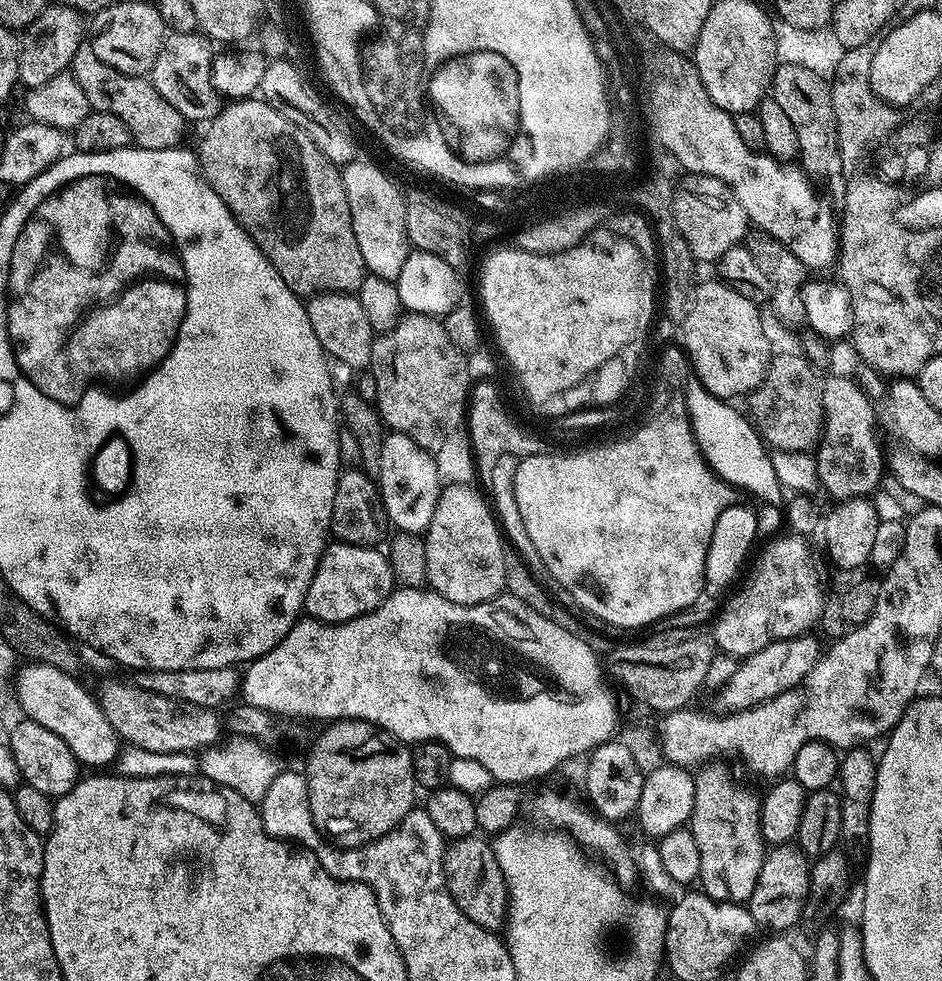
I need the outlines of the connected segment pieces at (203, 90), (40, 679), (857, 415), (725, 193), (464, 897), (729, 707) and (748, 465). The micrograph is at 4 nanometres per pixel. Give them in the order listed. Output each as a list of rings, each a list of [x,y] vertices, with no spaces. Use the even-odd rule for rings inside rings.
[[[172,32],[167,37],[158,54],[158,58],[152,63],[150,79],[154,90],[182,114],[185,121],[204,120],[210,122],[222,107],[222,97],[216,91],[212,81],[213,45],[203,35],[192,33]]]
[[[28,662],[19,671],[14,682],[14,694],[18,704],[24,707],[23,715],[29,720],[54,730],[66,746],[75,754],[81,765],[93,764],[93,769],[100,770],[103,764],[117,759],[122,752],[122,740],[100,708],[100,701],[79,684],[76,676],[66,674],[49,664]]]
[[[832,376],[821,383],[820,398],[823,404],[824,429],[821,432],[814,457],[817,464],[821,489],[834,498],[833,501],[863,499],[873,495],[882,476],[886,474],[886,454],[884,456],[876,430],[876,410],[863,388],[846,376]]]
[[[687,175],[674,196],[673,213],[679,233],[686,240],[695,261],[699,263],[719,261],[726,250],[737,247],[743,241],[741,239],[745,236],[747,228],[750,228],[748,216],[732,188],[712,175]]]
[[[473,834],[451,841],[444,855],[444,874],[445,884],[458,910],[462,910],[470,922],[478,922],[478,926],[494,933],[499,933],[505,927],[508,918],[508,883],[498,866],[496,852],[487,839],[484,841],[480,834]]]
[[[805,634],[789,640],[779,640],[752,656],[745,656],[739,661],[737,670],[729,682],[719,691],[720,704],[725,713],[741,712],[758,706],[786,690],[805,683],[812,673],[812,667],[820,661],[822,644],[815,640],[815,635]]]
[[[688,374],[683,379],[682,403],[688,409],[688,419],[691,420],[692,431],[696,434],[696,443],[700,445],[700,450],[713,472],[733,488],[745,488],[746,491],[753,492],[758,498],[757,501],[783,505],[786,489],[774,474],[769,449],[760,439],[760,433],[752,427],[752,421],[743,411],[735,412],[729,401],[707,392],[696,375]]]

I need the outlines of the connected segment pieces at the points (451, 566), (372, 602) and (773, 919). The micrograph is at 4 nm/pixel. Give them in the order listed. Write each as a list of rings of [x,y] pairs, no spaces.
[[[472,484],[441,487],[440,497],[434,506],[434,518],[430,518],[430,526],[423,533],[422,539],[426,546],[426,570],[431,591],[459,604],[481,604],[493,600],[505,591],[503,556],[506,540],[489,501],[482,495],[479,487]]]
[[[339,542],[329,543],[320,555],[316,573],[310,582],[310,590],[304,599],[304,612],[323,624],[341,624],[382,606],[384,599],[394,591],[394,581],[387,555],[383,551],[376,551],[380,550]]]
[[[795,843],[778,844],[769,847],[764,853],[762,870],[758,870],[758,882],[754,886],[754,894],[746,902],[747,910],[753,916],[754,922],[761,929],[773,928],[771,931],[776,934],[787,933],[787,928],[792,928],[801,923],[804,902],[808,896],[810,860],[805,856]]]

